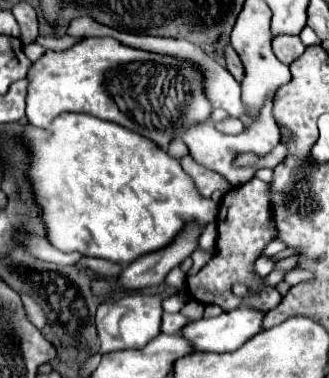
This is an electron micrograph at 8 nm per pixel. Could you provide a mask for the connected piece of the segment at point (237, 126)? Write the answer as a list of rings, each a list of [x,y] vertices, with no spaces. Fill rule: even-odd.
[[[227,119],[227,121],[217,123],[217,129],[219,129],[219,131],[223,131],[223,133],[237,135],[239,131],[243,131],[243,123],[241,123],[241,121],[237,121],[237,119]]]

